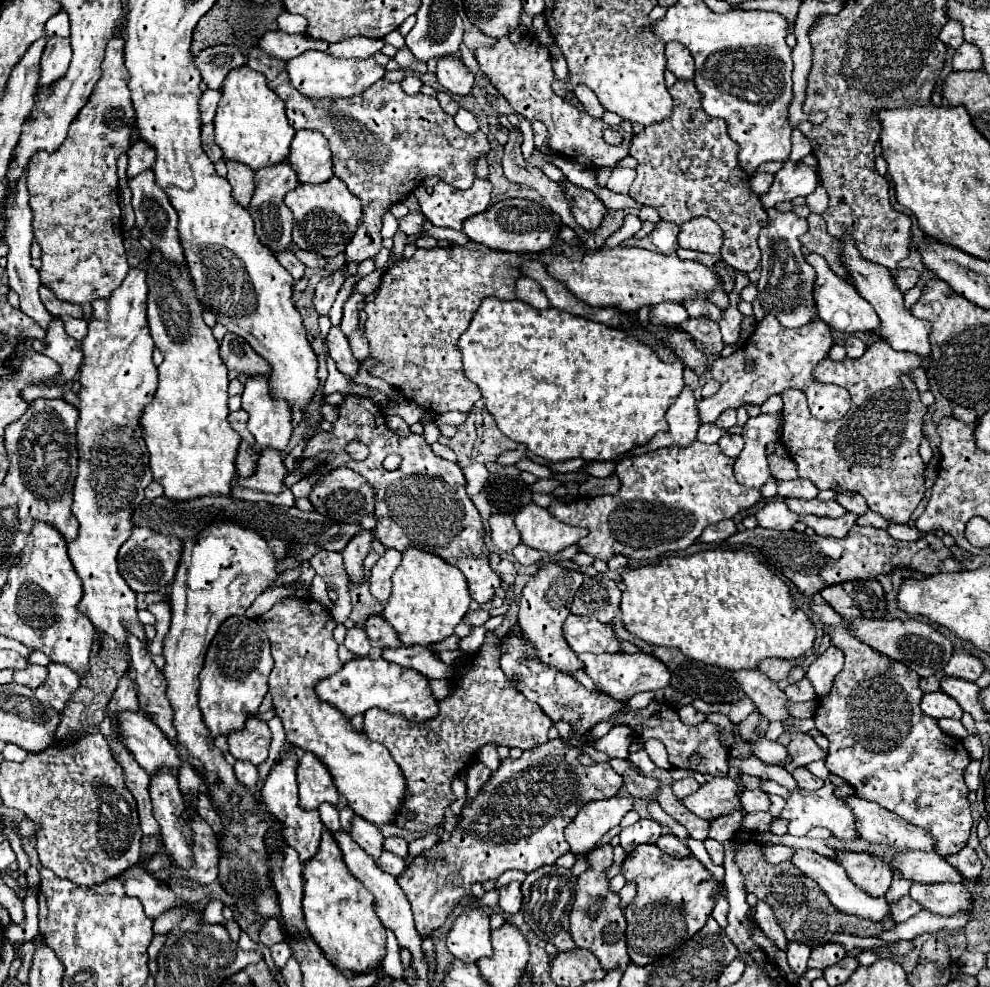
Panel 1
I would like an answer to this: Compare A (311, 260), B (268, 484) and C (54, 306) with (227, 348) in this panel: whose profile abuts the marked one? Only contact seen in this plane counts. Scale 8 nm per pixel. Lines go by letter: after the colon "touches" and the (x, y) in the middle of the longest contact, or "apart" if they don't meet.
A: apart
B: apart
C: apart

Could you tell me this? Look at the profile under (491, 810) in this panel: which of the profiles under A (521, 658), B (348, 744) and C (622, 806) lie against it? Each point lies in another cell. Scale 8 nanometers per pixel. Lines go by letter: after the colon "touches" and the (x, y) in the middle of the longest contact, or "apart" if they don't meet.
A: touches (580, 732)
B: apart
C: touches (576, 814)

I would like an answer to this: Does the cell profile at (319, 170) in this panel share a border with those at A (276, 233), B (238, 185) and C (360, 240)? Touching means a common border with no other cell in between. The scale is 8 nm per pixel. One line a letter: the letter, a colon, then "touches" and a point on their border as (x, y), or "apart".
A: touches (294, 170)
B: apart
C: touches (327, 144)

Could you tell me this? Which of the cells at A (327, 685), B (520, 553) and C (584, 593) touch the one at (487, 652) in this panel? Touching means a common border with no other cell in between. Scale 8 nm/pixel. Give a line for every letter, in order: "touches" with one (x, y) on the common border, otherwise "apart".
A: touches (404, 716)
B: apart
C: apart

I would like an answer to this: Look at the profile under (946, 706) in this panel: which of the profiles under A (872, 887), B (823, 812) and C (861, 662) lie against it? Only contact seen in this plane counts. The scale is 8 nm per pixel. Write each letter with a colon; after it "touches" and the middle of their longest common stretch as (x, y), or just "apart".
A: apart
B: apart
C: touches (922, 710)

